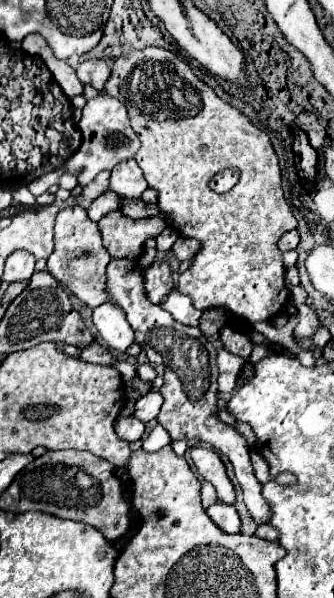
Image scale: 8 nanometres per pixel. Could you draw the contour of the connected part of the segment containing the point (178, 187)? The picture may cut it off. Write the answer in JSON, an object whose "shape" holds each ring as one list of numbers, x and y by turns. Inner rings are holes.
{"shape":[[164,48,132,50,118,56,112,64,112,74,104,92,124,102,130,112,132,128,142,142,136,162,142,168,148,186,158,192,158,208,166,214,170,226,178,234,200,242,200,252,192,258,192,266,180,274,176,290,188,294,198,310,226,306,226,310,250,324,266,322,276,316,290,300,278,240,284,232,296,228,296,218,284,200,278,156,268,134,258,130,240,110,220,100,210,86,196,78,192,68,178,54],[226,168,238,168,240,180,232,190,218,194,208,184]]}

